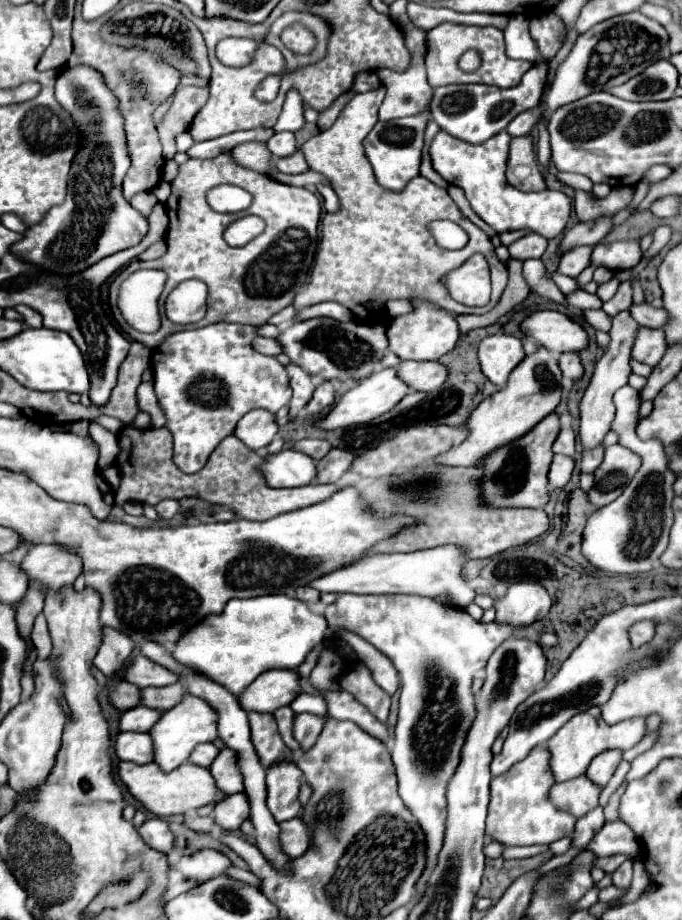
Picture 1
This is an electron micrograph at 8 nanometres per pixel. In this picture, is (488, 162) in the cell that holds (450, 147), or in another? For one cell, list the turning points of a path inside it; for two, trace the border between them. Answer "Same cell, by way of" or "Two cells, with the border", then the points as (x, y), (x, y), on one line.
Same cell, by way of (467, 163)

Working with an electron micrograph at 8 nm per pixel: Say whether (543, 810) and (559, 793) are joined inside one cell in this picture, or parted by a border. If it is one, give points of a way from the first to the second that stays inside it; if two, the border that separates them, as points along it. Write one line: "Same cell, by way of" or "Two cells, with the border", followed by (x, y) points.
Two cells, with the border (555, 783), (550, 788), (548, 794), (549, 801), (556, 808), (569, 812), (577, 819)

